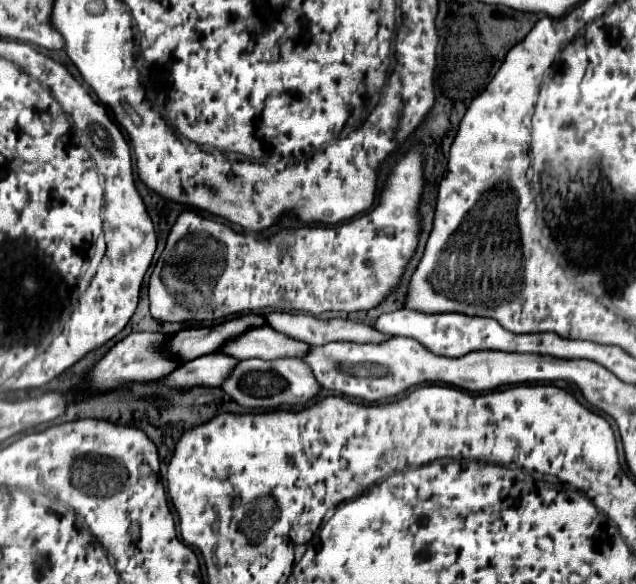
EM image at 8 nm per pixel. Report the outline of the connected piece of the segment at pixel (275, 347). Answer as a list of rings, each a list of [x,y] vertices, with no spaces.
[[[268,325],[264,327],[250,327],[242,335],[230,339],[220,347],[220,353],[234,357],[236,361],[244,359],[278,359],[278,357],[300,357],[308,351],[306,343],[290,339],[282,333],[276,333]]]

